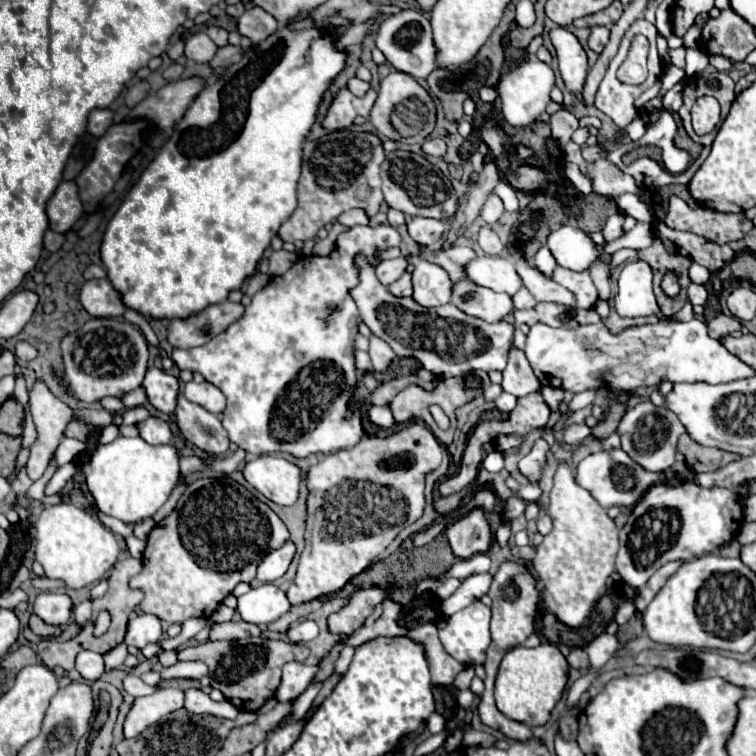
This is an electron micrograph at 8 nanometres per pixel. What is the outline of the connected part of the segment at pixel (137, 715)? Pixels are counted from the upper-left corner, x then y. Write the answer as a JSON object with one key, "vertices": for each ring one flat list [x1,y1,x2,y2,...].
{"vertices":[[163,688,151,696,137,698,125,720,125,738,137,738,147,726,155,724,163,714,171,714,183,708,185,694,175,688]]}

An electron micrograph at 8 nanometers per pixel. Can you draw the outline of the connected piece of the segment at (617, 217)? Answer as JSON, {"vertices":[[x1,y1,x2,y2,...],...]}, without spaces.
{"vertices":[[619,212,619,214,613,214,613,216,607,218,607,222,605,222,603,230,601,230,601,234,603,234,603,238,605,238,607,244,613,242,613,240,617,240,617,238,623,234,623,232,621,232,623,220,625,220,625,216,623,216,621,212]]}

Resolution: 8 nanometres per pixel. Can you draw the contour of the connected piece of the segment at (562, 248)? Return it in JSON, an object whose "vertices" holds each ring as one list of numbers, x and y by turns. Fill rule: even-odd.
{"vertices":[[561,226,559,230,551,232,547,238,547,246,559,266,575,272,587,270,597,258,595,244,581,228,573,226]]}

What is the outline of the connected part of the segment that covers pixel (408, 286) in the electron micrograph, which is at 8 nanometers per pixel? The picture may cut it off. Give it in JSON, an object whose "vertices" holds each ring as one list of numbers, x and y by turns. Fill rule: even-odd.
{"vertices":[[405,272,405,274,399,278,399,286,393,284,393,286,389,286,389,290,391,290,395,296,411,296,411,294,413,294,411,272]]}

